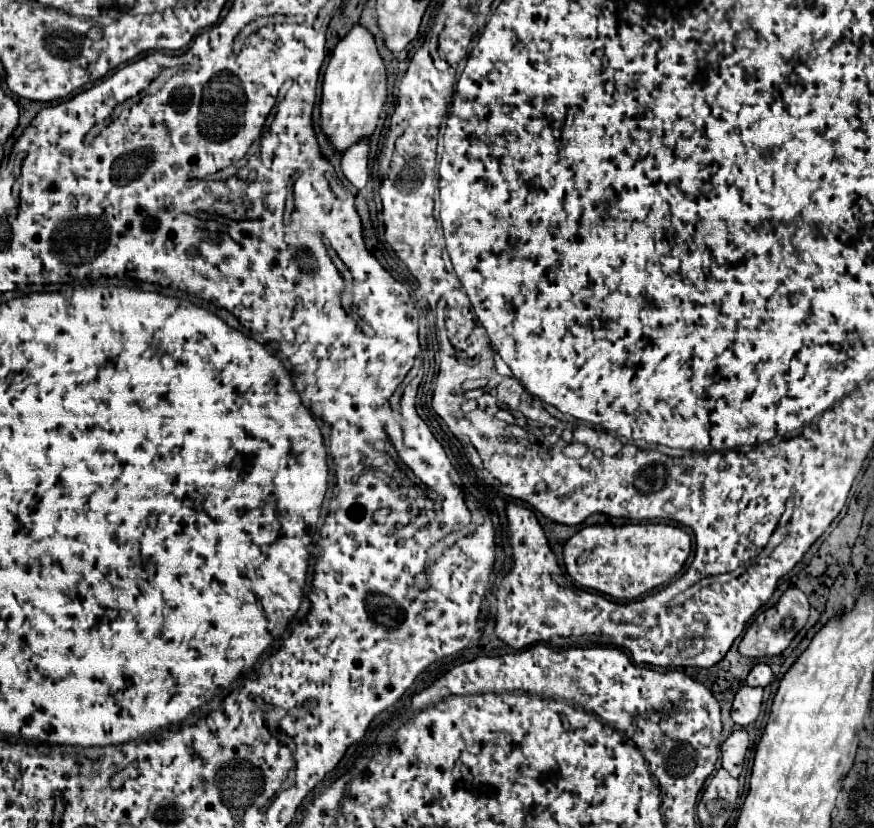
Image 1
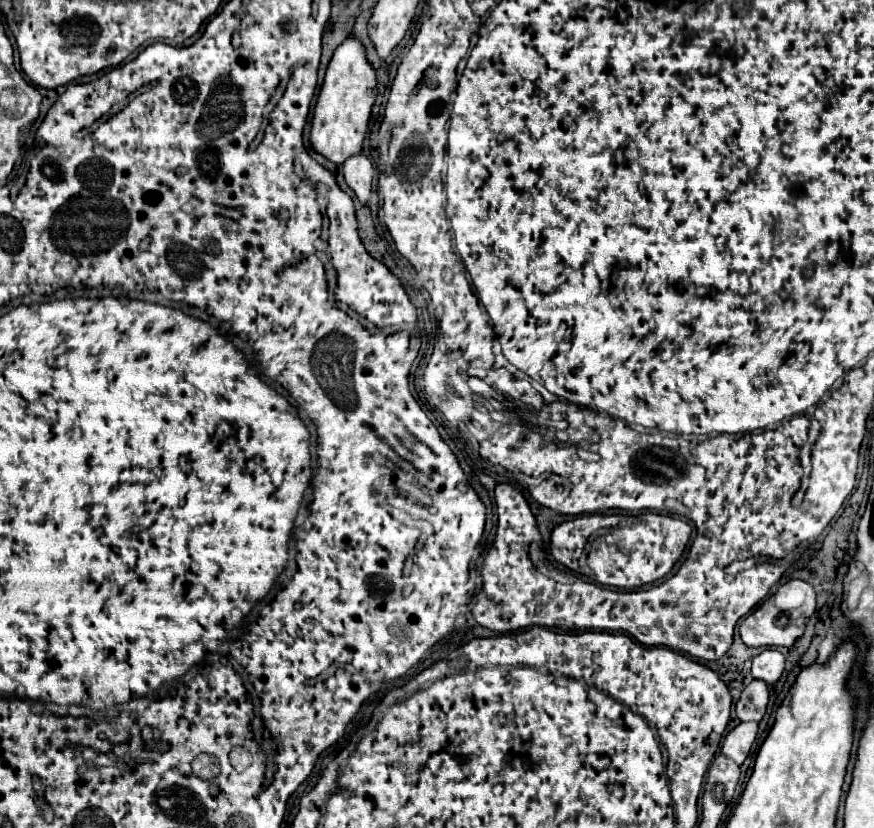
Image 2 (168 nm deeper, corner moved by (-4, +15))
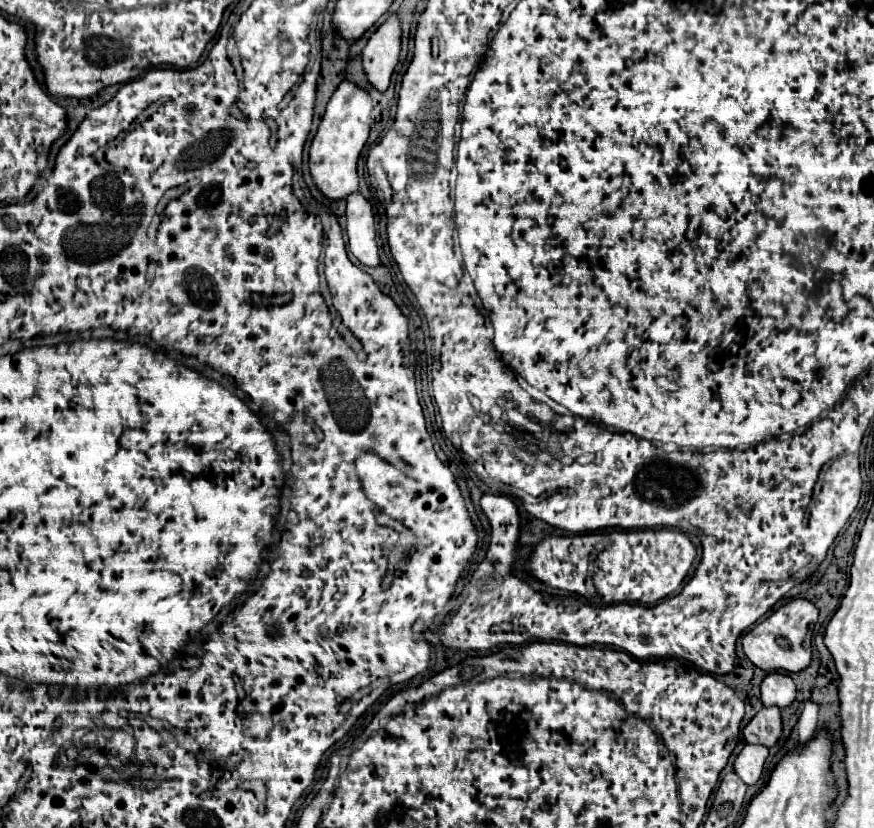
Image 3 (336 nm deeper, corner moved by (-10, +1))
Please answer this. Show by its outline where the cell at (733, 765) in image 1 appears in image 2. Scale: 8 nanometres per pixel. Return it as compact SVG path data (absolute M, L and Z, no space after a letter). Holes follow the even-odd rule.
M740 722L726 734L722 744L722 754L732 758L736 764L742 764L756 740L756 732L758 732L756 722Z

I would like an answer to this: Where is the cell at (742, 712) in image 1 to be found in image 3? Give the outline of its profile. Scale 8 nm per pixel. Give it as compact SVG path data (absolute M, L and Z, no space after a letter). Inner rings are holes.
M762 708L744 728L744 740L748 744L762 744L772 748L782 736L782 718L780 708Z

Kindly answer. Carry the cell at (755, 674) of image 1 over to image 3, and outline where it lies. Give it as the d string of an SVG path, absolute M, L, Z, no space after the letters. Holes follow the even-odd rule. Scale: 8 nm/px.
M772 672L764 678L762 682L762 704L764 706L790 706L796 696L796 684L792 682L790 676Z

